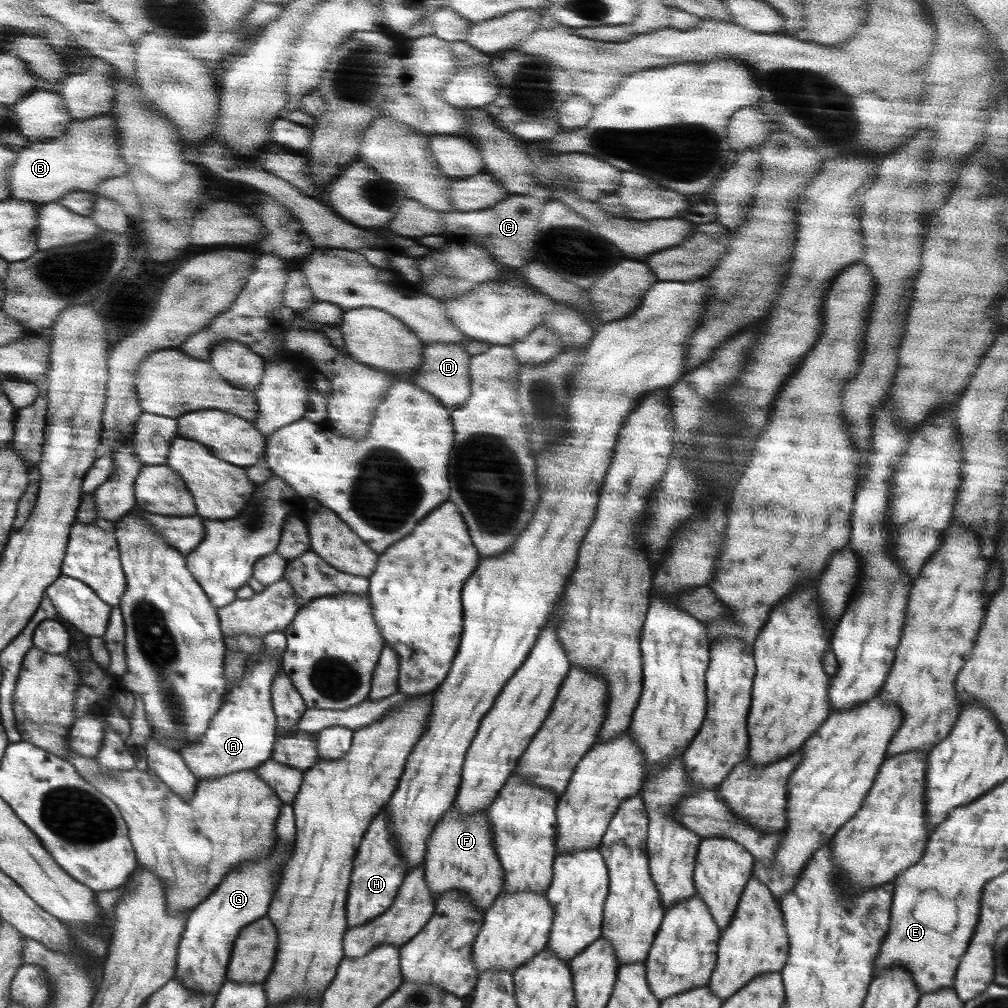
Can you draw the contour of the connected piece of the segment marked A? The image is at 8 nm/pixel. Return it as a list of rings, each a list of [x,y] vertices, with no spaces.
[[[235,634],[235,637],[227,638],[230,651],[257,657],[259,660],[252,665],[246,665],[241,680],[232,685],[226,704],[212,722],[207,736],[181,750],[188,767],[196,773],[199,780],[223,777],[240,770],[253,770],[271,760],[275,753],[275,744],[279,738],[278,718],[274,709],[274,685],[283,665],[281,658],[263,656],[265,642],[265,636],[250,634]]]

